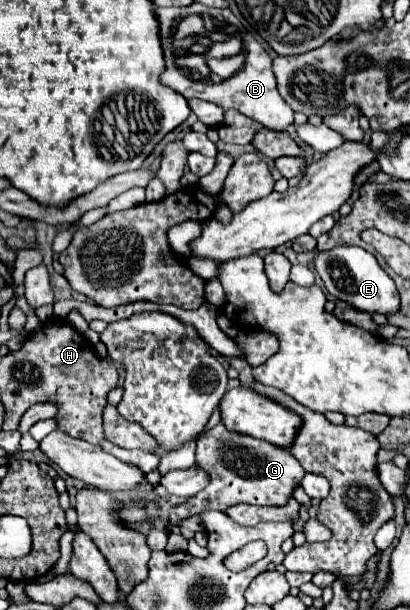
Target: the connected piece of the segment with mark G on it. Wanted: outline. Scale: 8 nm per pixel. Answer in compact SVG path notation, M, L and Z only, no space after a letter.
M222 423L208 429L198 439L196 465L208 473L210 481L202 493L196 493L194 497L170 509L170 523L174 525L180 525L184 519L200 515L210 509L224 513L228 507L238 503L276 505L276 507L286 505L294 489L300 485L302 477L306 475L298 459L288 449L282 449L262 439L254 439L250 435L238 435L234 431L228 431Z

